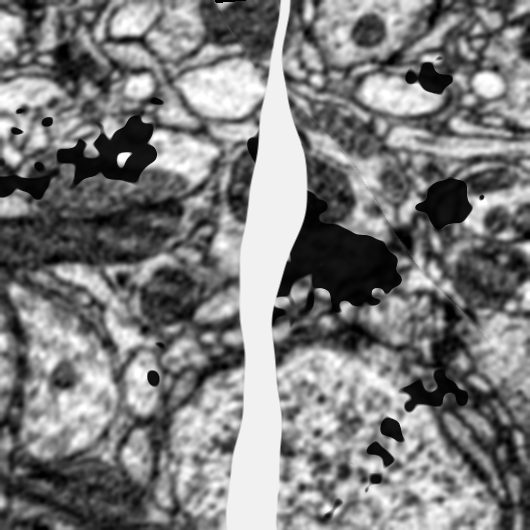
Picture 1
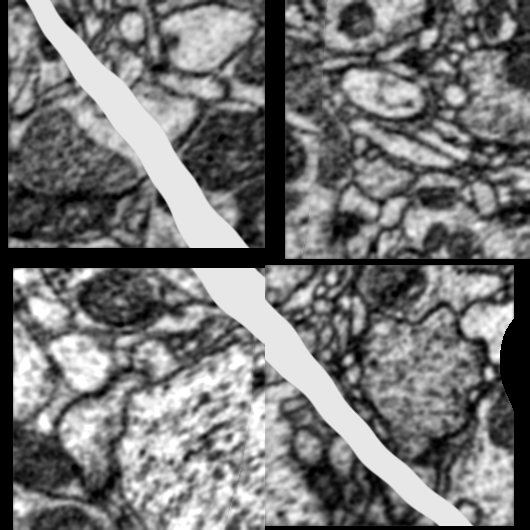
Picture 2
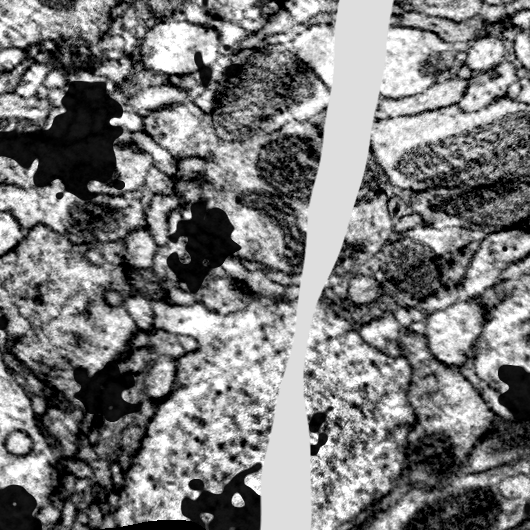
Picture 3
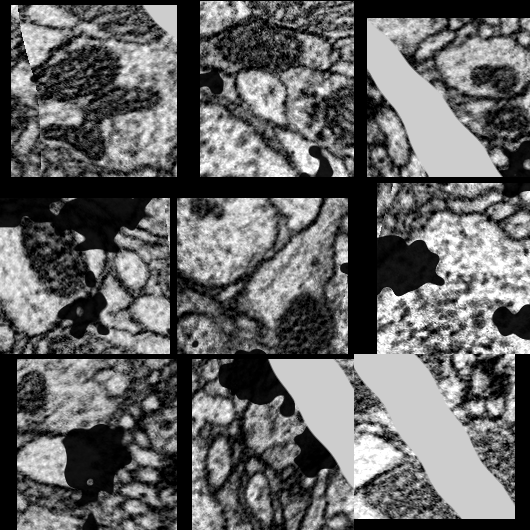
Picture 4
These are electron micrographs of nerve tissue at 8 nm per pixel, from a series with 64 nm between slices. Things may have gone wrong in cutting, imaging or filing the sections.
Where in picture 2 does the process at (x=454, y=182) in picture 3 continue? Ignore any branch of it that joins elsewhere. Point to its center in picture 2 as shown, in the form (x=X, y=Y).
(x=114, y=153)

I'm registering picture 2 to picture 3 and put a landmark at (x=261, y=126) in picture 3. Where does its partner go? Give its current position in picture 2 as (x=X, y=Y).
(x=301, y=118)

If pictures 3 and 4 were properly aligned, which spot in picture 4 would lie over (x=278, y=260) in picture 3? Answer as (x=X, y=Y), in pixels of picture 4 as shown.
(x=111, y=155)

